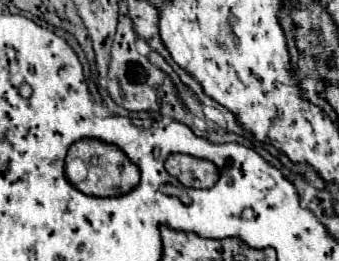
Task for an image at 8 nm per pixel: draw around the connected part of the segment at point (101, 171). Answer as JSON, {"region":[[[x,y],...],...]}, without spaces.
{"region":[[[81,139],[81,141],[77,141],[77,143],[73,143],[69,147],[67,157],[79,157],[87,165],[87,171],[89,171],[87,179],[75,185],[85,195],[91,195],[91,197],[115,197],[117,187],[135,187],[137,181],[139,181],[139,169],[115,145],[107,145],[107,143],[97,141],[97,139]]]}

